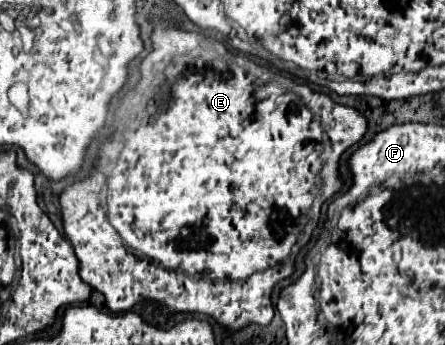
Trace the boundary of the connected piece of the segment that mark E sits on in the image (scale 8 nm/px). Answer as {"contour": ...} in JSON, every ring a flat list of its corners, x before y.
{"contour":[[153,19,153,25,155,25,155,31,151,39,153,39,155,51,141,61,143,77,139,85,135,87,135,91,127,93,117,113,117,130,113,131,110,127,108,133,112,136,111,140,106,138,100,141,98,157,94,162,95,169,89,176,80,180,79,183,65,187,65,191,61,193,63,227,79,259,79,275,87,285,95,287,97,291,105,295,107,307,111,311,129,311,133,305,141,301,157,301,159,305,165,305,169,313,181,313,181,311,205,313,227,329,239,329,251,321,259,325,267,325,273,319,271,289,275,283,279,283,281,279,289,277,294,272,294,262,300,249,309,242,314,230,313,225,316,227,319,225,323,203,341,191,343,180,338,171,339,155,363,137,367,129,367,119,355,109,337,105,327,95,311,91,305,83,295,83,293,79,277,75,243,57,239,59,237,55,232,55,232,51,224,43,219,42,214,35,188,33,179,29,175,31,169,23,161,19]]}

